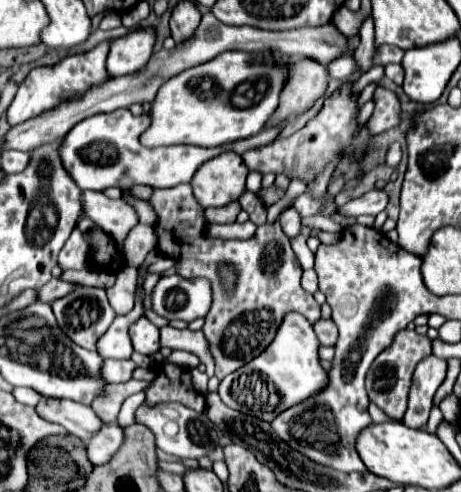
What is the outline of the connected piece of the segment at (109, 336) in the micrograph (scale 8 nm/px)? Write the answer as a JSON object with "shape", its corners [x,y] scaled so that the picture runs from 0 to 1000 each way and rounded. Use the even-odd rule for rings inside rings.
{"shape":[[[293,610],[293,626],[275,642],[254,642],[245,659],[232,667],[232,675],[210,691],[210,720],[219,728],[254,728],[275,732],[289,720],[284,687],[275,679],[280,659],[289,659],[310,638],[310,622],[302,610]]]}

